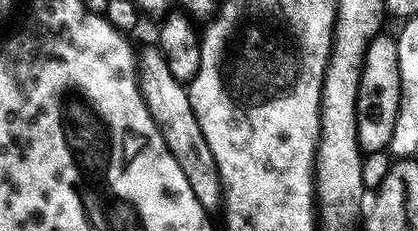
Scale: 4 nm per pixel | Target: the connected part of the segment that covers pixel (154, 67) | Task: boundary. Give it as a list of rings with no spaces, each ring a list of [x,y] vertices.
[[[159,48],[139,50],[138,84],[140,94],[178,167],[182,167],[182,175],[190,183],[190,191],[194,191],[194,199],[202,203],[209,211],[219,210],[222,205],[220,176],[214,163],[214,155],[210,155],[210,147],[206,143],[206,135],[202,135],[202,127],[198,127],[198,119],[194,115],[194,107],[190,107],[187,88],[174,75],[170,75],[170,67],[166,67],[166,59]]]

